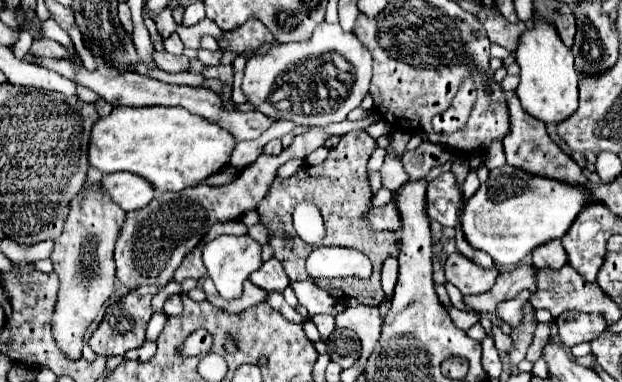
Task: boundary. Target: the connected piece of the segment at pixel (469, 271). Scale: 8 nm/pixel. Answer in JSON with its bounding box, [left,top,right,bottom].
[446,252,500,296]

